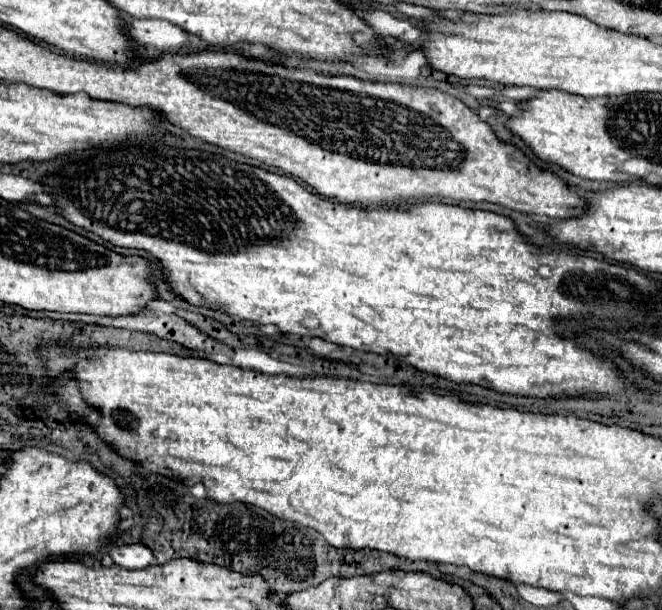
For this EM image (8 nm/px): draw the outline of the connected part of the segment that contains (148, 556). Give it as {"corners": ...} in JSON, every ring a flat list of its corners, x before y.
{"corners":[[143,544,113,546,111,552,109,552,109,556,121,568,147,568,155,560,151,548,149,546,143,546]]}

